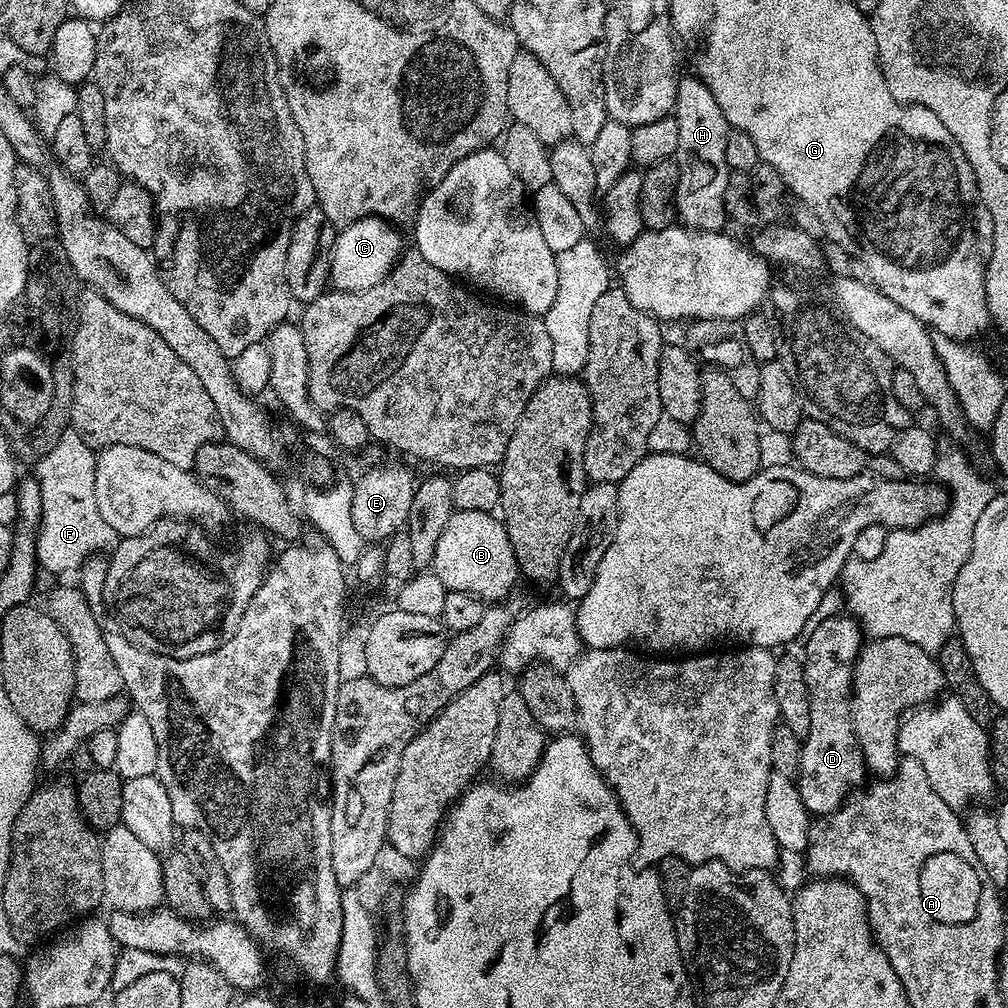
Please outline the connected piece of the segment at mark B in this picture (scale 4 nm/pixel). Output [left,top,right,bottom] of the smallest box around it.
[430,510,521,602]

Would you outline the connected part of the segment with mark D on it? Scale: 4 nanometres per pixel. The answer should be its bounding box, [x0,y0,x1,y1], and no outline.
[798,615,866,818]

